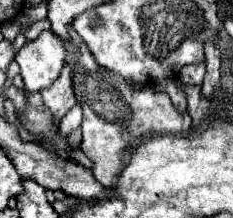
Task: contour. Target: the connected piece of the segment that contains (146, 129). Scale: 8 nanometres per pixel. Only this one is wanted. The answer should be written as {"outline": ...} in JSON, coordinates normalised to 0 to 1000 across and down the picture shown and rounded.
{"outline":[[[300,128],[300,174],[275,193],[283,211],[283,294],[318,275],[326,248],[326,330],[309,339],[318,376],[318,440],[326,468],[352,486],[352,651],[343,688],[395,734],[395,807],[446,853],[489,862],[506,798],[524,789],[524,706],[558,642],[601,633],[618,615],[798,615],[815,606],[815,532],[790,514],[773,523],[712,422],[670,422],[644,394],[609,394],[575,413],[524,349],[438,312],[412,294],[403,257],[352,193],[352,174]]]}

